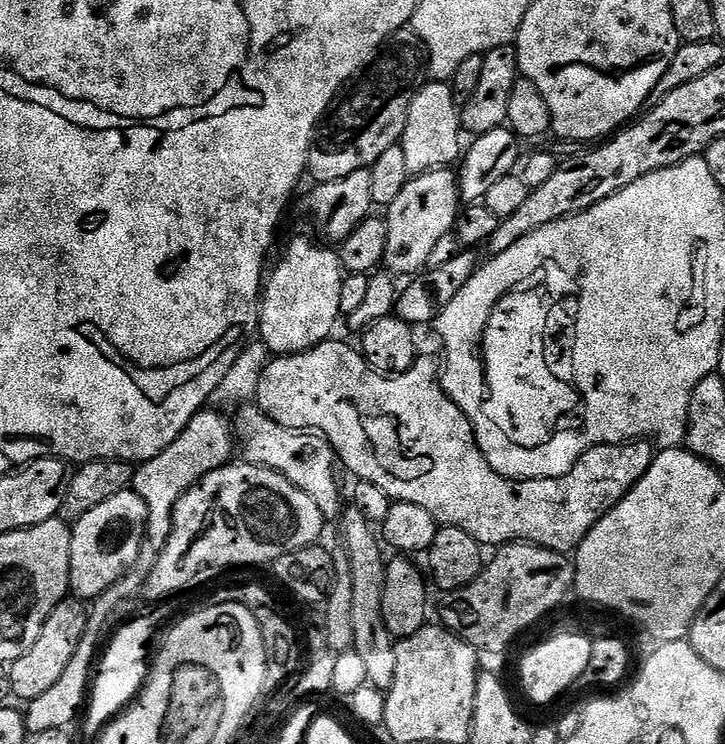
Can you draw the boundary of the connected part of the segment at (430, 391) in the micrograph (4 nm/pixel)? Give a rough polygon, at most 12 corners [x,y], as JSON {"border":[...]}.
{"border":[[280,354],[258,407],[482,546],[575,553],[650,470],[641,438],[507,480],[438,360]]}

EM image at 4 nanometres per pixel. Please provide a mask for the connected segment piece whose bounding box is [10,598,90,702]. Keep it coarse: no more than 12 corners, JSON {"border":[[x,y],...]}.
{"border":[[65,598],[38,642],[10,665],[13,697],[27,702],[62,678],[90,630],[89,605]]}

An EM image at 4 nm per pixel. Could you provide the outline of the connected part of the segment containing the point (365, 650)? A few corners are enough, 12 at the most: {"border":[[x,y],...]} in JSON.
{"border":[[343,513],[352,547],[351,651],[387,694],[398,640],[382,618],[388,573],[377,529]]}

